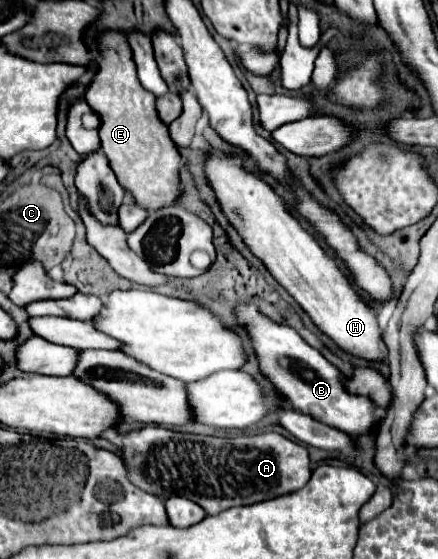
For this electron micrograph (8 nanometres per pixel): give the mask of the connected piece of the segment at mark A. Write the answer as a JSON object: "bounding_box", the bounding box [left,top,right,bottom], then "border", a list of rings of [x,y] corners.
{"bounding_box":[118,425,310,515],"border":[[[146,425],[138,431],[118,433],[118,439],[122,441],[122,461],[136,487],[150,491],[164,501],[172,493],[182,495],[198,503],[208,515],[218,515],[228,507],[252,505],[288,495],[304,487],[310,479],[308,449],[280,433],[224,439]]]}

